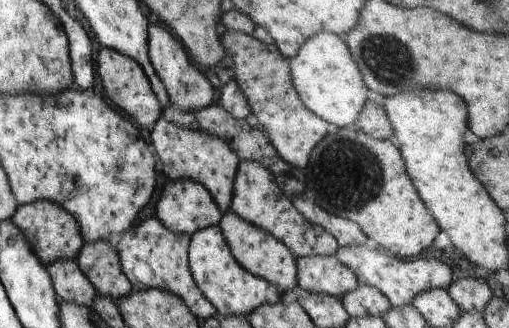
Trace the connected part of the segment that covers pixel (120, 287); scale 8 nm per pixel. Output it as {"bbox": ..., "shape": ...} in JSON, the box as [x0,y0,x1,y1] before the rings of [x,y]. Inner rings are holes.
{"bbox":[76,240,133,301],"shape":[[[107,240],[85,243],[76,261],[98,294],[117,301],[133,291],[131,282],[123,273],[116,248]]]}

